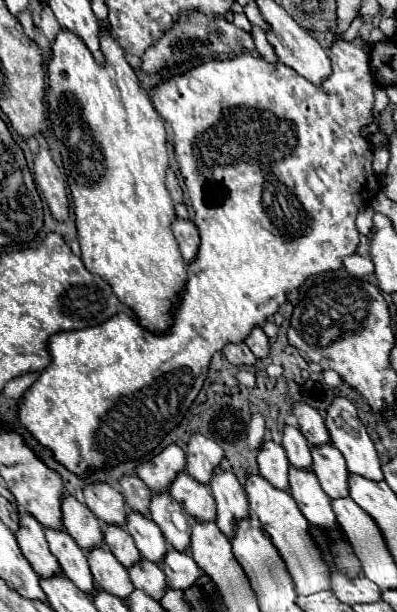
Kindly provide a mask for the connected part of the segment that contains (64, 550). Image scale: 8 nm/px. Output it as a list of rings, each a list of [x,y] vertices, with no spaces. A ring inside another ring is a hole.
[[[45,527],[45,537],[49,543],[51,553],[57,557],[61,571],[85,593],[93,593],[93,575],[87,565],[85,551],[75,543],[75,539],[61,529],[49,529]]]

